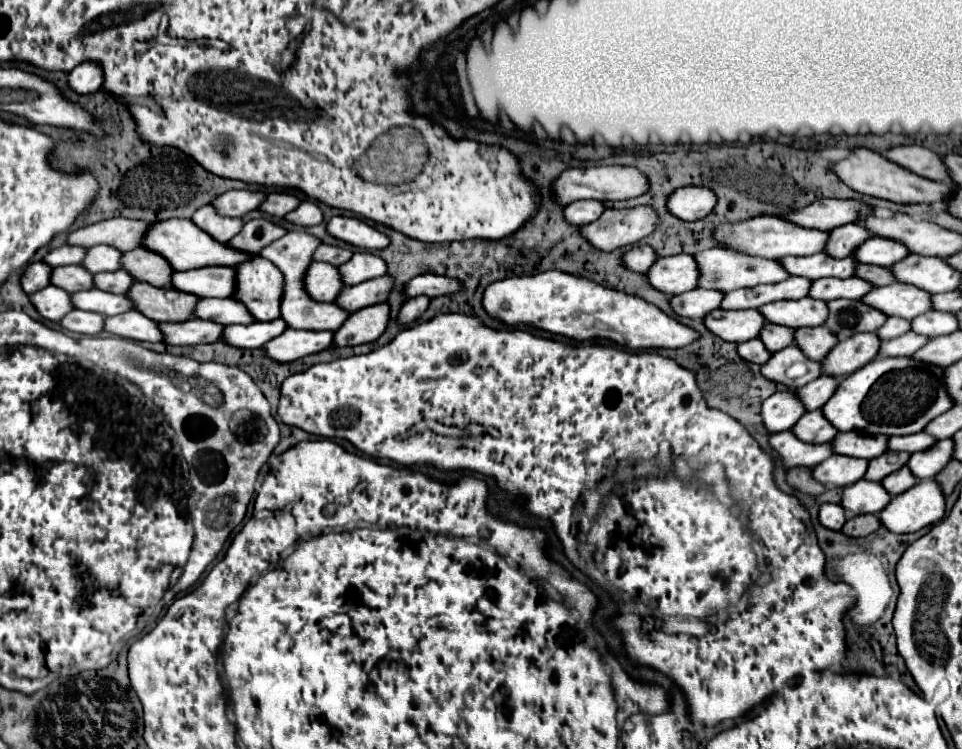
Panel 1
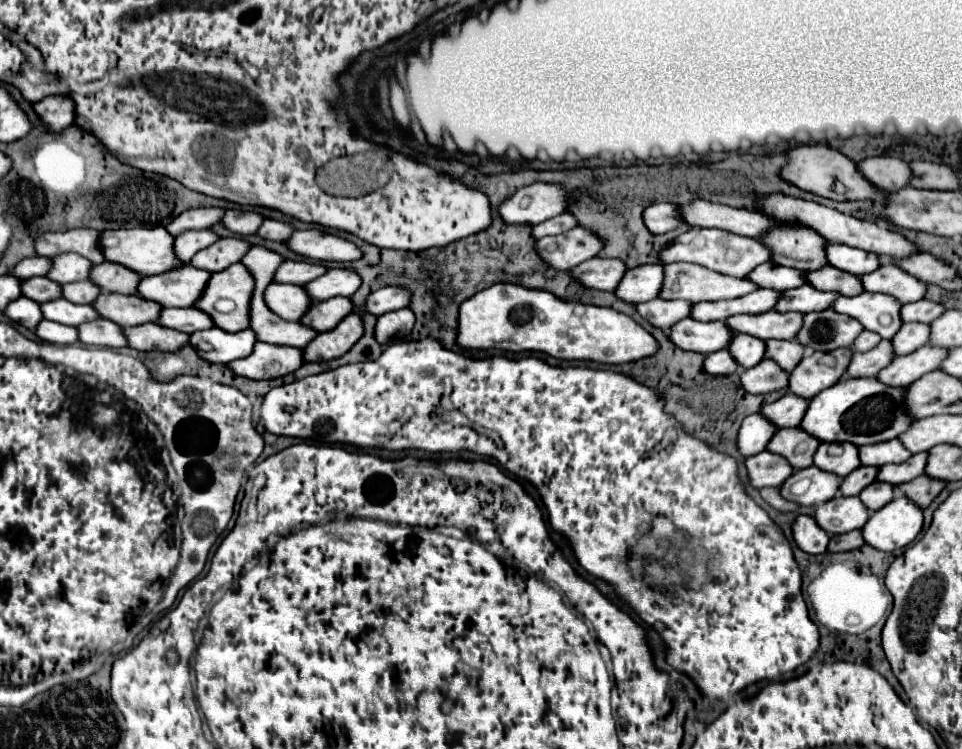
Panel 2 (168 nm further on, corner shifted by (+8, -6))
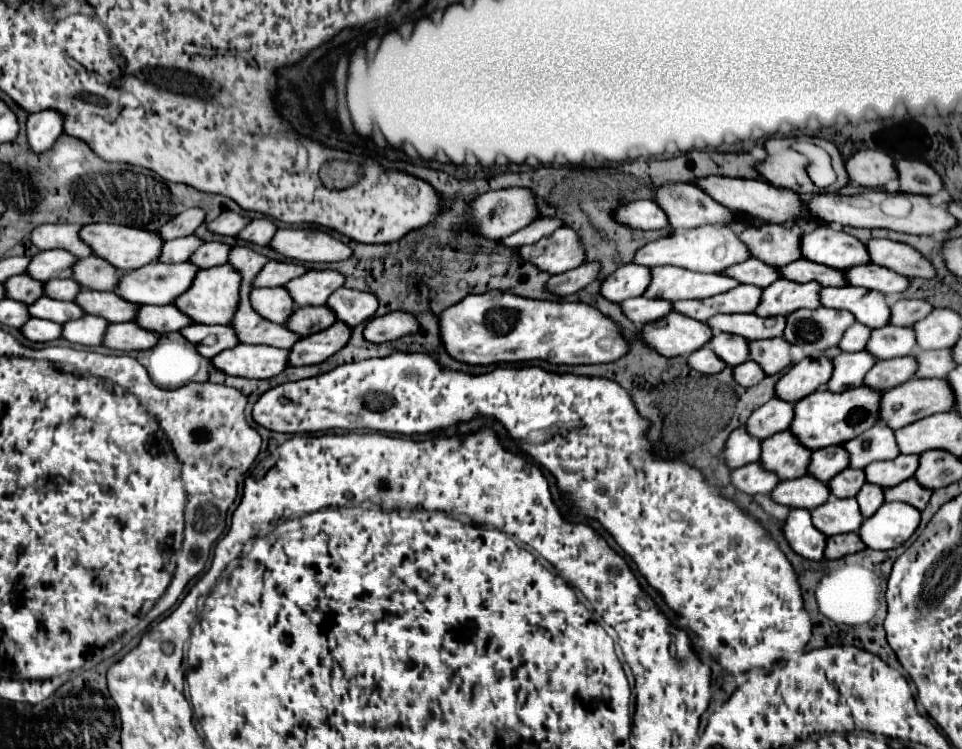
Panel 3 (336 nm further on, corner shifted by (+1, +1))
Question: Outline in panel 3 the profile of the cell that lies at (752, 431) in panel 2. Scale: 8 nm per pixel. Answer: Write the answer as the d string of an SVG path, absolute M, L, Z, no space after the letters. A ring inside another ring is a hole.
M741 426L729 434L723 448L723 456L727 466L731 466L731 470L757 462L761 456L761 440L749 436L745 426Z

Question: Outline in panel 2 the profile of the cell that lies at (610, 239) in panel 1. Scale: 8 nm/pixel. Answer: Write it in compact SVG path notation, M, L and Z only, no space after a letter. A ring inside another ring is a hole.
M580 225L554 237L542 237L536 243L542 259L556 269L572 269L582 261L598 257L606 241L592 229L582 229Z

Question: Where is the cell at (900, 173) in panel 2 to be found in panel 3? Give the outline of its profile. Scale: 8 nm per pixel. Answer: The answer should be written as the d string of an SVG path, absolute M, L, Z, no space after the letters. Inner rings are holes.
M859 150L845 162L845 166L849 182L863 188L881 188L897 180L893 158L879 150Z

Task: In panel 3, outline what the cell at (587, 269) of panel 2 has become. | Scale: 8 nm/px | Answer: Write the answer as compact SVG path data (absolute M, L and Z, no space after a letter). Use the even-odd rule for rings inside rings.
M585 262L585 264L581 264L579 268L571 270L571 272L551 276L547 280L547 284L545 284L545 290L549 290L555 296L573 294L573 292L585 288L589 282L593 282L597 272L599 272L599 264L597 262Z

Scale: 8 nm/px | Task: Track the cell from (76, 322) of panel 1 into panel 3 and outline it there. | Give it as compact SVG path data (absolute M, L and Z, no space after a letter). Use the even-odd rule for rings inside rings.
M31 318L29 322L25 322L25 326L21 326L21 334L31 342L51 342L61 336L61 324Z

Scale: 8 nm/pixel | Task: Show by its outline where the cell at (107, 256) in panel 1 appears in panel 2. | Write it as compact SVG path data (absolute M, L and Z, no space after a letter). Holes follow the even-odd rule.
M62 253L54 257L54 267L48 273L48 277L64 285L64 283L88 279L90 269L92 269L92 263L86 257L80 257L76 253Z

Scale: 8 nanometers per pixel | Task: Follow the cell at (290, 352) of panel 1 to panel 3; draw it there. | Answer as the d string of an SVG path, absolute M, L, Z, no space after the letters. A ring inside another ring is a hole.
M239 344L211 358L211 364L229 376L273 378L287 366L287 354L287 350L271 346Z

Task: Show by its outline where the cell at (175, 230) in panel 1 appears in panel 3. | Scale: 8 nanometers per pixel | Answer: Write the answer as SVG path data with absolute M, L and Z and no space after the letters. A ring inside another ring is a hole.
M87 224L79 230L79 238L83 238L83 242L87 242L87 246L91 246L93 254L107 260L109 264L113 264L119 270L135 270L145 266L147 262L155 262L161 254L161 238L155 232L147 232L147 230L137 230L131 226L121 226L121 224Z

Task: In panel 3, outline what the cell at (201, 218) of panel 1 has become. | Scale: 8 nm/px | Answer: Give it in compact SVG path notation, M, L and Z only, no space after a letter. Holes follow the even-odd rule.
M197 236L175 238L171 242L163 242L163 250L159 254L159 262L185 262L203 242Z

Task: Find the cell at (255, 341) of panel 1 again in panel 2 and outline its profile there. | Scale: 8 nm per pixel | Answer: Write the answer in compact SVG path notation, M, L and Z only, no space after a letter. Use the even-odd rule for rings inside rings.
M212 327L206 331L196 331L190 335L190 345L198 345L206 341L212 345L212 351L200 351L200 357L212 363L230 363L234 359L248 357L256 345L256 333L252 329L228 333L220 327Z

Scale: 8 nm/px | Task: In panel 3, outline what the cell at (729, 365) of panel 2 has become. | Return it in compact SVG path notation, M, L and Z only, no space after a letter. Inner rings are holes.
M703 346L701 350L695 350L687 356L687 362L693 366L693 370L701 374L715 374L725 368L721 358L713 358L713 350L709 346Z

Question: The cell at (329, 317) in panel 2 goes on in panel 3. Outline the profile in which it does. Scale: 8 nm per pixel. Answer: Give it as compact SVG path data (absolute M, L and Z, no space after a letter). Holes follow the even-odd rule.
M307 306L307 308L297 308L285 326L287 330L305 338L329 328L331 324L335 324L335 314L327 306Z

